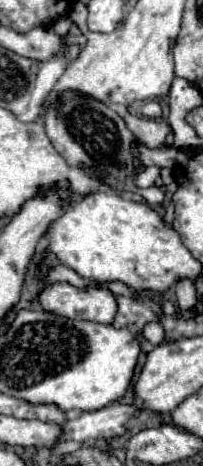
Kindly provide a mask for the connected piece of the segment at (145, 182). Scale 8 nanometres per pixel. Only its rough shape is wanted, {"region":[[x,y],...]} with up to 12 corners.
{"region":[[146,167],[136,177],[136,187],[152,187],[160,169]]}

